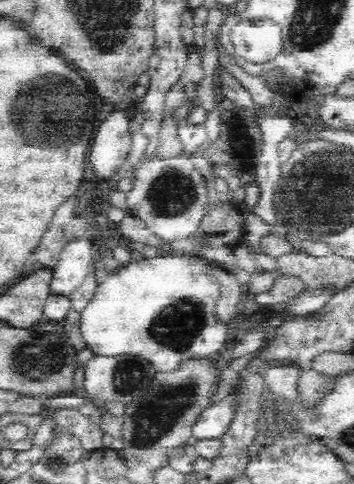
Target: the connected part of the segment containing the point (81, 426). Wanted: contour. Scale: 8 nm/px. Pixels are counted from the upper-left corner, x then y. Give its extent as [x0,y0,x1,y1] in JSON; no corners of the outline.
[55,408,105,453]

